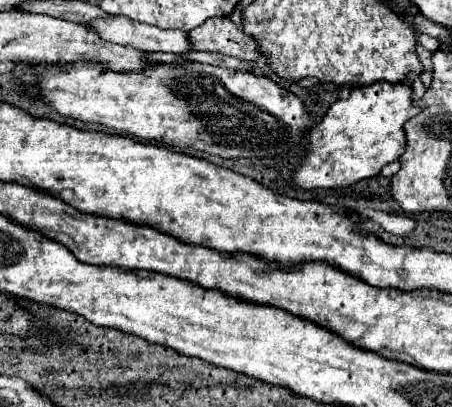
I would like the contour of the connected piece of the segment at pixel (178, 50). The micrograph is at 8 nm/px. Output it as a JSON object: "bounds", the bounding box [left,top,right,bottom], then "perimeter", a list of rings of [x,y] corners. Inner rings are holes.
{"bounds":[84,16,192,54],"perimeter":[[[104,16],[84,26],[94,30],[98,36],[104,36],[104,40],[108,42],[132,46],[144,52],[160,50],[160,52],[182,54],[192,50],[186,32],[160,30],[156,26],[148,26],[142,22],[132,22],[130,18],[124,18],[124,16]]]}

